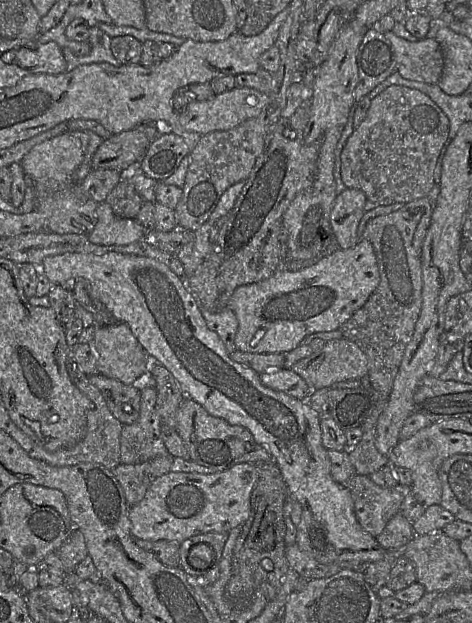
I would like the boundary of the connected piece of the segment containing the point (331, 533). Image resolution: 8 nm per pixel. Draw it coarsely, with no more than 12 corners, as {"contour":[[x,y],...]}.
{"contour":[[119,252],[48,256],[209,414],[246,428],[302,508],[323,565],[379,561],[331,477],[321,419],[264,386],[184,278]]}

